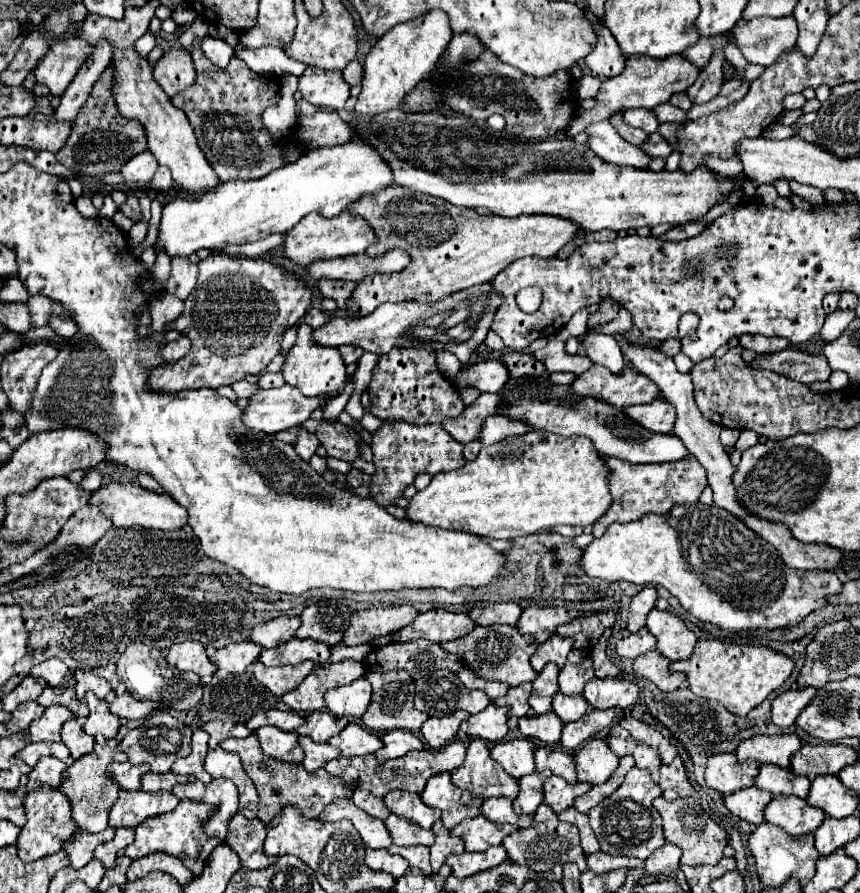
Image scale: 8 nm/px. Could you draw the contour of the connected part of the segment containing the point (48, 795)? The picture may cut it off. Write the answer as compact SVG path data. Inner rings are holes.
M37 788L25 796L25 816L27 822L17 838L17 856L23 862L33 862L37 858L55 854L61 850L61 840L69 838L77 830L73 826L73 820L69 818L69 798L63 798L63 794L55 788Z

